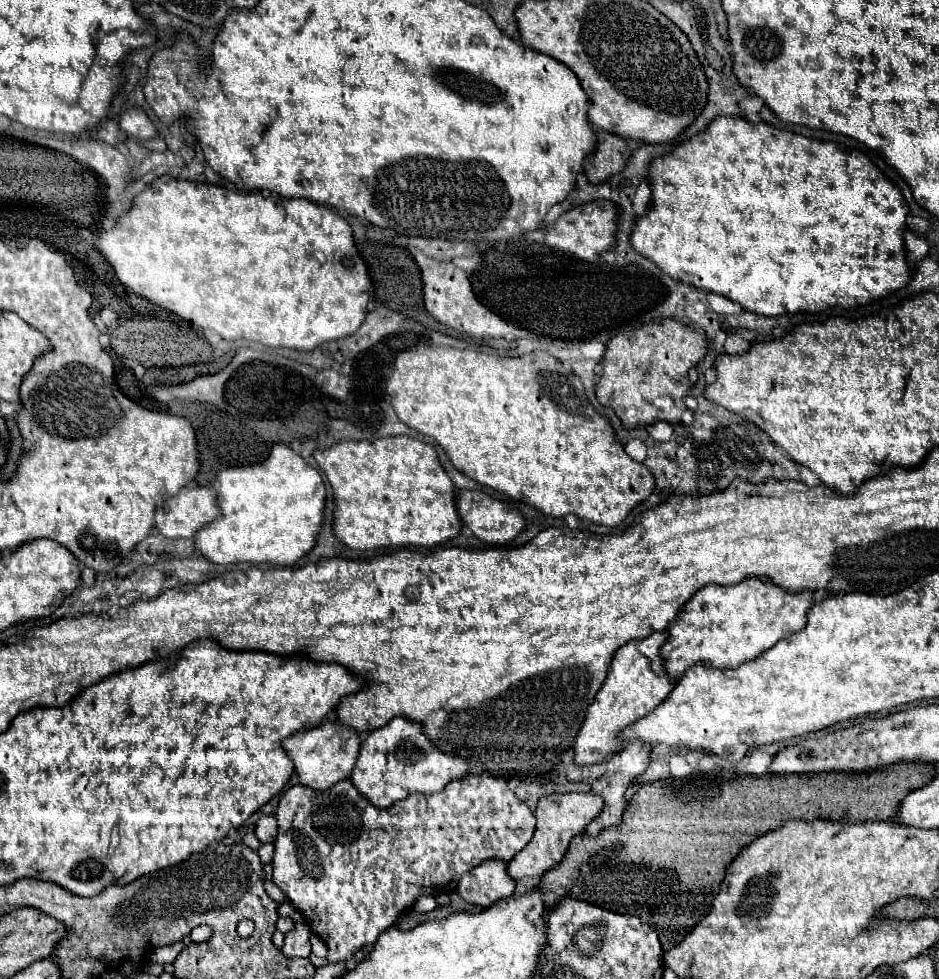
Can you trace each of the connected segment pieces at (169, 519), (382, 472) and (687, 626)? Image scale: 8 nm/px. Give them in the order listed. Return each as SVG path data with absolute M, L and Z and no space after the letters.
M184 487L156 511L156 531L172 539L192 539L204 525L222 515L216 489Z
M412 437L340 441L330 449L316 451L314 457L324 469L336 495L334 533L348 547L360 551L382 547L434 547L454 539L462 531L462 521L456 511L456 487L432 445Z
M746 579L738 585L718 587L718 585L706 585L686 605L680 609L678 617L668 623L668 639L662 643L660 657L664 661L664 671L668 677L678 679L682 673L696 663L710 665L710 667L738 667L740 663L746 663L754 657L758 657L762 651L774 647L782 637L788 637L790 633L798 631L806 623L806 613L812 605L812 593L802 591L790 595L784 589L778 589L772 583L764 583L760 579Z

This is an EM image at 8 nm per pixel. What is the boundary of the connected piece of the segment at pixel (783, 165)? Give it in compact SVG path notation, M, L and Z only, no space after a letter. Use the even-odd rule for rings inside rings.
M716 117L704 133L694 135L686 143L678 145L668 155L662 155L650 165L652 179L652 205L644 217L638 219L632 231L632 247L644 257L652 259L664 273L668 273L676 281L694 283L694 287L724 295L736 303L740 303L746 311L776 317L784 313L818 313L826 307L842 307L852 309L858 305L866 305L878 299L888 297L892 291L906 287L912 279L912 271L908 267L908 253L904 247L904 231L906 231L906 215L910 211L906 199L900 189L864 155L860 149L846 149L838 143L810 139L786 129L778 129L770 123L752 123L744 117Z

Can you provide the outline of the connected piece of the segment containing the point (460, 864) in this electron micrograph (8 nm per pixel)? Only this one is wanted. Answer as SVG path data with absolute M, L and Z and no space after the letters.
M468 773L464 779L456 779L450 781L442 791L438 793L412 793L410 797L394 803L388 809L376 809L370 801L366 801L366 797L362 797L354 785L346 779L340 781L338 785L332 785L330 789L326 789L326 793L314 793L314 789L306 789L304 785L294 785L288 791L282 793L278 809L276 809L276 819L278 819L278 835L274 841L274 859L272 859L272 869L274 869L274 883L282 889L282 893L288 897L288 901L304 915L306 925L310 927L312 933L316 933L326 945L328 945L328 961L336 963L336 961L344 961L350 959L358 949L374 945L374 941L378 939L380 933L384 933L388 927L392 927L396 923L396 919L400 917L400 913L410 911L416 903L418 897L422 895L438 895L444 891L444 887L450 887L454 881L454 887L458 883L458 879L468 873L470 869L474 869L478 863L486 861L486 859L500 859L500 861L510 861L524 845L530 843L532 835L534 835L534 827L536 827L536 817L534 813L528 809L528 805L524 801L520 801L514 791L508 789L508 783L504 777L492 777L488 773Z

